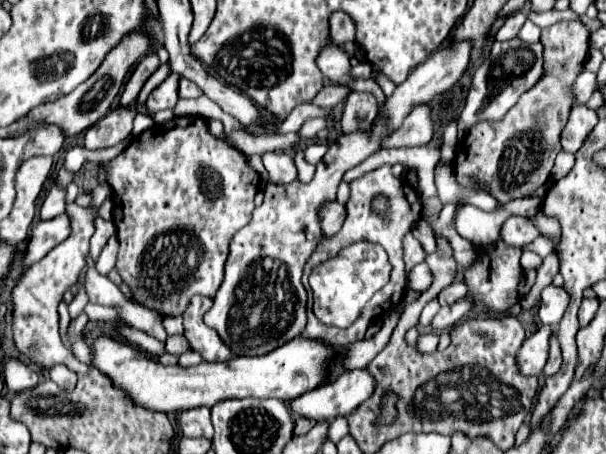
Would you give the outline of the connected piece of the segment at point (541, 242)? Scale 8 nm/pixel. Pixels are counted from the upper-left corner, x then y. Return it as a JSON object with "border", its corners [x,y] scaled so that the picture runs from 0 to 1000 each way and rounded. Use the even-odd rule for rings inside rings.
{"border":[[[886,522],[883,531],[876,531],[873,540],[863,544],[863,553],[880,553],[880,557],[886,557],[889,566],[906,562],[909,548],[913,548],[913,535],[903,535],[903,522]]]}

